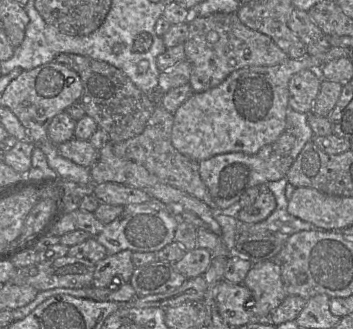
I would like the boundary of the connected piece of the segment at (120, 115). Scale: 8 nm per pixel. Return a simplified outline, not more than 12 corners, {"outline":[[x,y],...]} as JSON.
{"outline":[[62,53],[97,150],[143,132],[156,105],[121,70]]}

